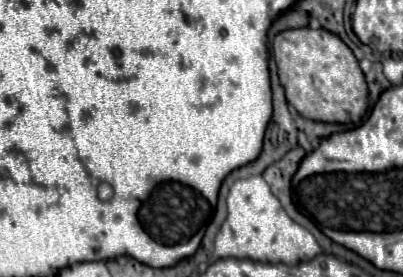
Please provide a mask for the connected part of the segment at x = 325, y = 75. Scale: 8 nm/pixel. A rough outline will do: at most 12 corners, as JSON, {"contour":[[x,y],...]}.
{"contour":[[286,29],[274,59],[306,119],[358,123],[364,73],[326,29]]}

